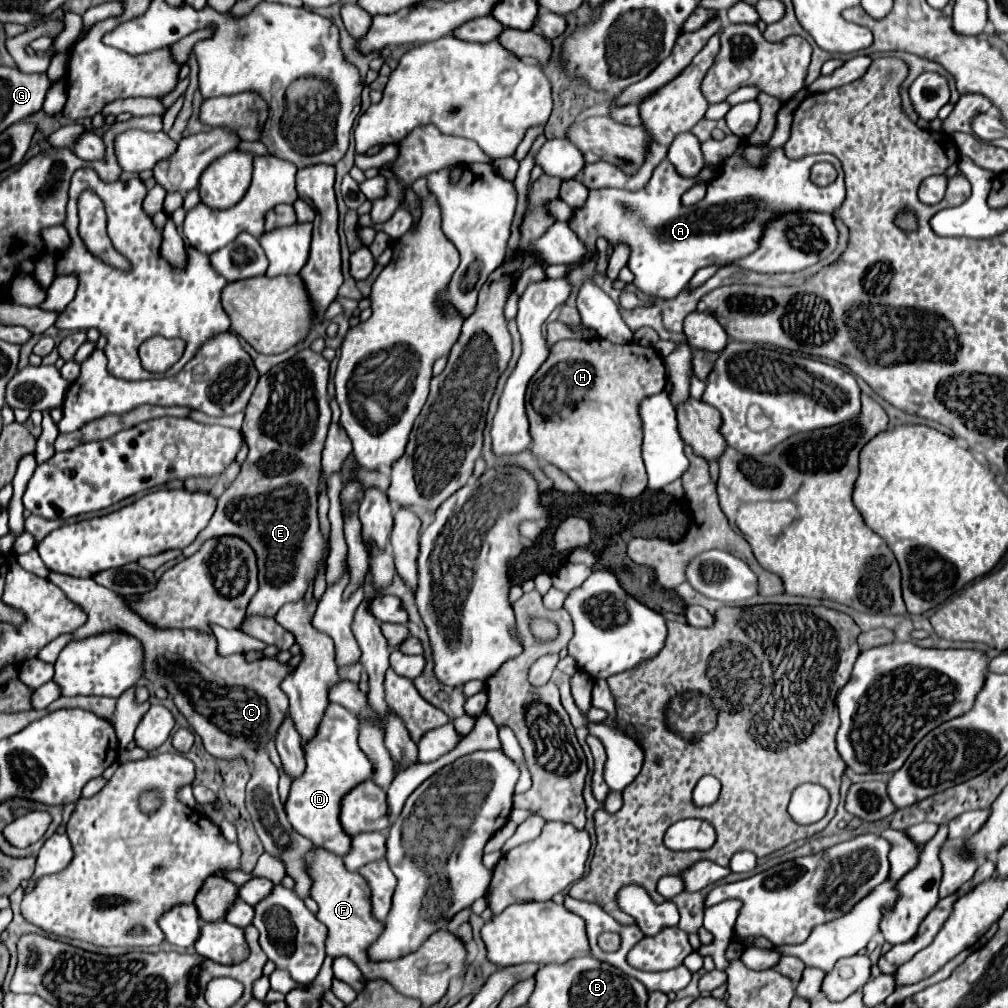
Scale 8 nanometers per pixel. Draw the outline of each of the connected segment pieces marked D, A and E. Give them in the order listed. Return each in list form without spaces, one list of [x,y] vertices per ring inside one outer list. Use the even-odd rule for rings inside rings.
[[[329,704],[323,724],[315,736],[305,746],[307,768],[299,780],[293,780],[289,800],[287,800],[287,818],[291,826],[315,846],[345,856],[351,852],[351,836],[343,832],[341,826],[341,802],[355,786],[365,780],[371,780],[375,766],[371,758],[359,748],[359,720],[355,714],[347,712],[339,704]]]
[[[741,144],[733,156],[723,160],[721,174],[713,178],[707,184],[707,196],[689,208],[683,208],[681,202],[671,202],[669,204],[669,184],[667,184],[667,160],[663,160],[649,184],[639,190],[639,192],[623,192],[617,188],[601,188],[601,190],[589,190],[589,198],[581,210],[575,210],[573,220],[569,226],[579,234],[589,244],[595,244],[599,236],[605,236],[609,242],[627,242],[631,246],[631,256],[627,266],[635,274],[635,286],[653,298],[661,300],[673,300],[679,296],[679,292],[689,284],[689,280],[695,276],[699,268],[705,266],[727,266],[735,260],[741,260],[749,254],[753,254],[759,248],[759,242],[767,230],[767,224],[777,220],[779,216],[787,212],[825,212],[833,214],[841,208],[845,202],[845,184],[843,184],[843,170],[841,164],[835,156],[831,154],[815,154],[815,156],[805,156],[799,160],[791,160],[785,156],[783,148],[769,150],[763,164],[753,166],[747,158],[743,160],[743,150],[749,144]],[[817,162],[831,162],[837,170],[837,180],[825,188],[817,186],[811,182],[811,166]]]
[[[309,348],[259,378],[243,420],[249,456],[231,488],[219,498],[217,510],[199,540],[183,548],[185,556],[193,556],[207,540],[219,536],[239,536],[249,542],[257,556],[259,590],[247,606],[247,616],[273,618],[283,604],[299,602],[317,574],[325,570],[331,538],[321,532],[317,488],[321,452],[331,424],[327,382],[329,362]]]

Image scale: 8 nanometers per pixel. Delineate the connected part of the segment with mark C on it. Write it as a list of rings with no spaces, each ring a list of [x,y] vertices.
[[[49,574],[53,584],[57,584],[75,604],[79,604],[89,620],[71,636],[59,636],[49,642],[41,652],[39,660],[55,662],[63,644],[67,640],[79,640],[83,636],[93,636],[107,628],[123,628],[141,640],[145,648],[145,676],[163,684],[173,696],[177,708],[201,736],[205,750],[219,760],[247,758],[259,746],[275,738],[279,726],[287,718],[287,698],[283,696],[281,682],[295,670],[275,658],[261,658],[247,662],[243,654],[221,656],[217,652],[217,638],[201,630],[179,630],[179,628],[155,628],[147,624],[133,608],[129,608],[127,598],[99,586],[93,578],[73,578],[63,574]]]

